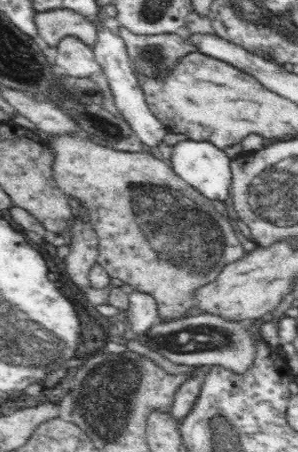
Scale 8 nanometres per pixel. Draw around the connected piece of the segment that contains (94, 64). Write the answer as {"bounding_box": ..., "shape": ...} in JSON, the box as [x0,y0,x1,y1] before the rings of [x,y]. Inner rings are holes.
{"bounding_box":[55,36,102,77],"shape":[[[65,36],[57,44],[58,57],[55,64],[71,77],[91,77],[102,73],[102,67],[96,60],[94,49],[76,36]]]}

